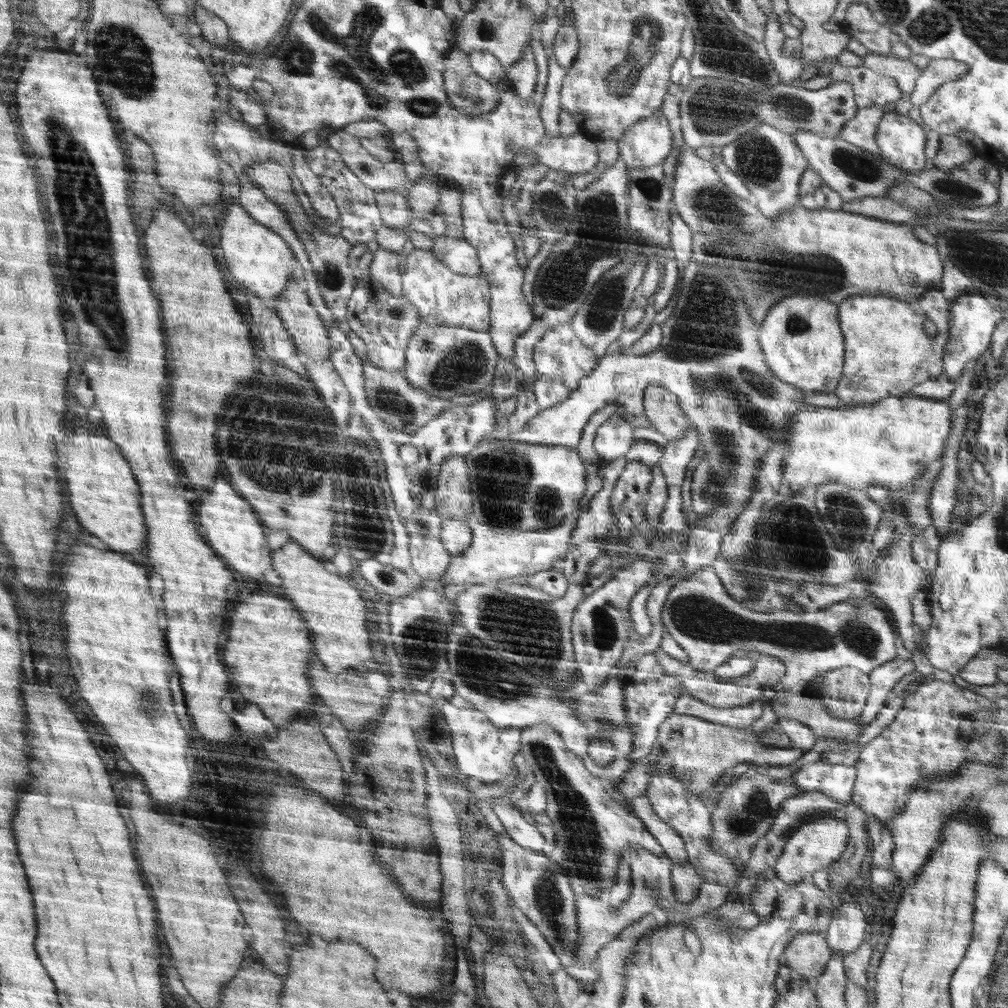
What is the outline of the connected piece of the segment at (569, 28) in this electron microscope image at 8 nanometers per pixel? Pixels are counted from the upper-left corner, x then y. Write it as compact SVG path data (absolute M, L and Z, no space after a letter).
M575 16L562 18L556 39L552 43L555 52L556 62L560 66L571 67L578 57L580 42L579 32L576 31Z

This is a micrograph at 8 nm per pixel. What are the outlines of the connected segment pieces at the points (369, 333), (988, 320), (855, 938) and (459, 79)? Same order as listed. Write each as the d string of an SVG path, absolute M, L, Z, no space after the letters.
M370 271L360 279L359 286L355 288L350 301L347 303L346 320L352 330L366 345L368 360L384 370L402 370L406 364L408 342L412 334L424 327L420 319L418 307L412 305L408 298L390 293L382 283L372 277Z
M976 292L958 296L952 301L950 340L943 354L943 376L957 383L959 377L974 364L980 354L990 346L990 336L994 336L996 325L1002 320L1002 312L992 308L984 295Z
M845 897L842 906L833 911L826 934L832 954L858 951L860 943L867 936L864 913L859 904Z
M458 46L444 58L443 85L452 106L460 113L484 114L498 107L496 88L478 76L466 53Z

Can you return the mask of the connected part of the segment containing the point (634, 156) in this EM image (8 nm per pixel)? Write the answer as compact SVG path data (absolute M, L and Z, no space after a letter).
M664 115L636 121L617 138L617 142L620 159L632 169L663 164L673 150L672 132Z

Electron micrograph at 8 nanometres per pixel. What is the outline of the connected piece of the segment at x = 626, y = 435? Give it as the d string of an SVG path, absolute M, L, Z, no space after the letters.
M622 410L615 412L604 425L600 426L595 438L595 449L598 456L610 463L611 460L625 456L632 443L633 427L625 422Z

